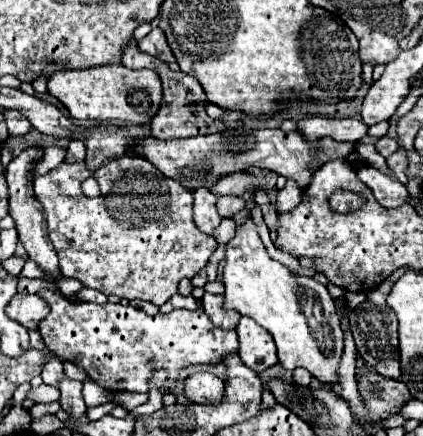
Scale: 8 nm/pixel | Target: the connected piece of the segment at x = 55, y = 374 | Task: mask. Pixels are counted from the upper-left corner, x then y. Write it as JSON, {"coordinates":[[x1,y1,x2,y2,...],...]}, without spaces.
{"coordinates":[[50,358,50,360,44,364,44,370,42,370,42,380,44,380,44,384,58,388,58,382,60,382,62,378,64,378,62,362,60,362,58,358]]}

